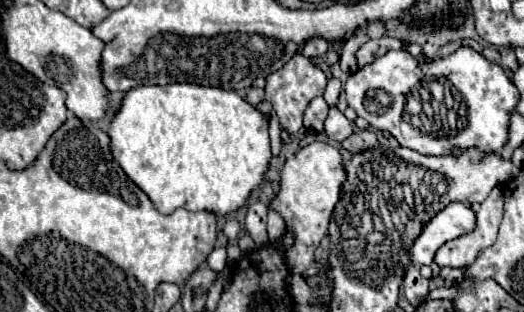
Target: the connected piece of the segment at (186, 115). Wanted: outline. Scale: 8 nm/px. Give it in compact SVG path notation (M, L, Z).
M171 83L163 87L145 85L129 89L119 111L109 123L109 139L115 161L127 177L147 193L155 209L163 215L171 215L175 209L189 205L193 211L223 215L235 213L247 201L249 193L263 181L263 173L271 161L267 121L253 105L241 99L235 91L191 83Z

